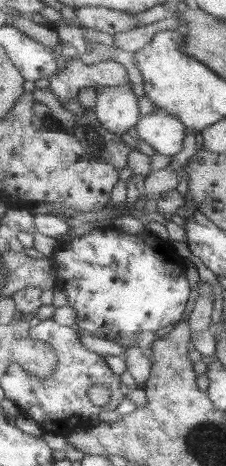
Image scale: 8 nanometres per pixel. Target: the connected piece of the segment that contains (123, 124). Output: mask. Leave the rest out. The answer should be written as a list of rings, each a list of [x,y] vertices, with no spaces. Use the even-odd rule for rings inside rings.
[[[127,85],[99,89],[95,110],[99,121],[118,136],[129,133],[142,118],[139,99]]]

